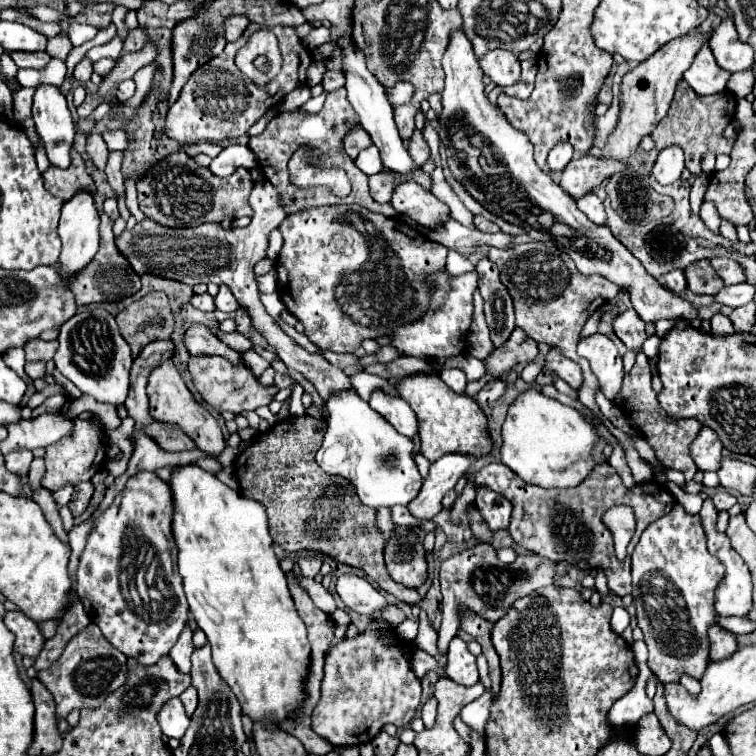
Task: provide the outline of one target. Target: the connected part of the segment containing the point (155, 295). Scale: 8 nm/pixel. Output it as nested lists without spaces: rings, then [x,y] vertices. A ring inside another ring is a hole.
[[[151,292],[147,296],[143,296],[141,300],[133,302],[131,306],[127,306],[125,310],[121,310],[115,316],[121,336],[125,338],[125,342],[129,344],[131,352],[133,352],[133,360],[141,354],[141,350],[153,342],[153,334],[171,334],[173,332],[173,314],[171,314],[171,306],[169,300],[163,292]],[[151,318],[165,318],[163,326],[147,326],[147,330],[139,332],[137,326],[145,326],[147,320]]]

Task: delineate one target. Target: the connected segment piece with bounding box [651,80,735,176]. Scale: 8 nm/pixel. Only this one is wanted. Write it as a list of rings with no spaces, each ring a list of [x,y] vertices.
[[[679,80],[671,108],[669,108],[667,116],[655,128],[655,134],[651,134],[651,138],[655,140],[657,150],[663,150],[667,146],[679,146],[685,152],[687,170],[693,176],[701,176],[703,174],[701,156],[707,150],[711,150],[715,154],[729,154],[731,152],[733,146],[729,146],[729,140],[723,138],[723,130],[733,120],[733,114],[735,114],[735,96],[731,92],[701,96],[685,80]]]

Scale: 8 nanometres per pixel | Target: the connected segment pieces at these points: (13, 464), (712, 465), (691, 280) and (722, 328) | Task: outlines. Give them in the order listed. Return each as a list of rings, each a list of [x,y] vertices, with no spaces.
[[[15,450],[15,452],[9,452],[5,456],[5,466],[7,466],[9,472],[13,472],[17,476],[25,476],[31,460],[33,460],[31,450]]]
[[[703,426],[703,430],[699,432],[699,438],[695,438],[695,442],[691,444],[691,456],[695,458],[695,464],[699,470],[707,472],[717,472],[721,466],[721,458],[723,458],[723,446],[715,434],[715,430]]]
[[[697,260],[685,268],[689,290],[695,294],[717,294],[725,284],[709,260]]]
[[[715,314],[715,316],[711,318],[711,332],[713,332],[713,334],[721,334],[721,336],[725,336],[725,334],[733,334],[735,330],[733,330],[731,320],[729,320],[727,316],[723,316],[723,314]]]

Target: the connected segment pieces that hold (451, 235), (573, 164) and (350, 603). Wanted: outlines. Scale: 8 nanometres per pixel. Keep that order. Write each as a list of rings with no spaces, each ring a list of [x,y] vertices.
[[[453,218],[445,224],[443,232],[439,232],[439,234],[429,233],[427,238],[447,246],[449,250],[455,250],[455,252],[459,250],[459,254],[465,256],[465,258],[469,258],[477,246],[509,248],[509,244],[513,240],[509,234],[503,234],[503,232],[485,234],[485,232],[477,232],[477,230],[465,228],[459,222],[455,222]]]
[[[579,156],[573,158],[567,164],[567,170],[563,170],[559,186],[571,196],[571,198],[581,198],[589,192],[593,192],[603,180],[613,176],[619,170],[625,170],[627,164],[622,161],[605,160],[595,158],[595,156]]]
[[[343,574],[337,578],[337,594],[349,610],[365,616],[371,616],[387,604],[379,590],[375,590],[365,578],[355,574]]]

